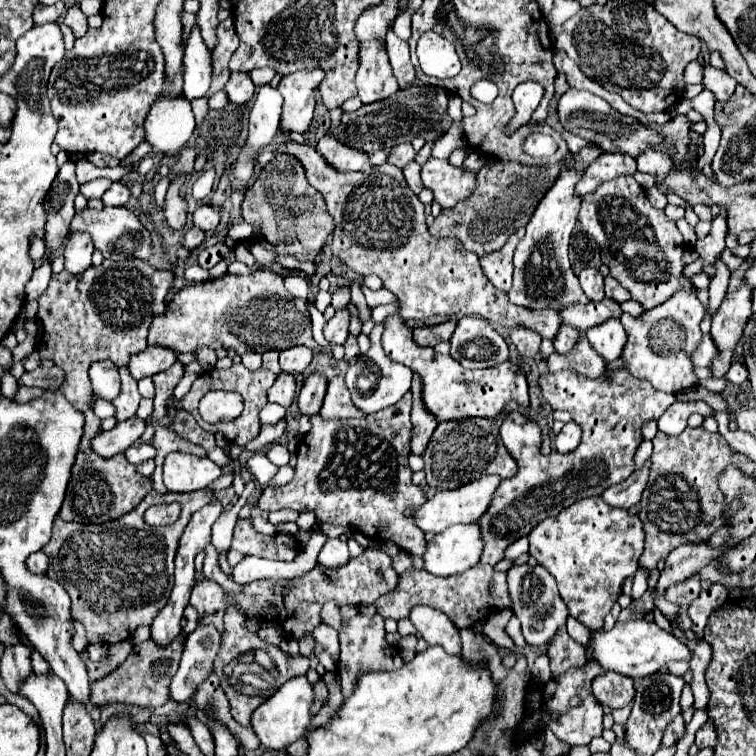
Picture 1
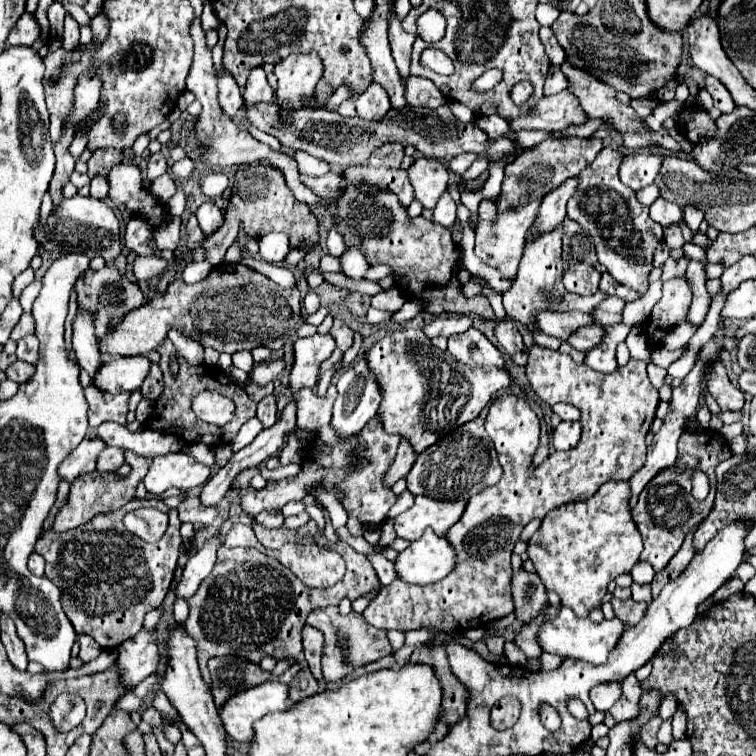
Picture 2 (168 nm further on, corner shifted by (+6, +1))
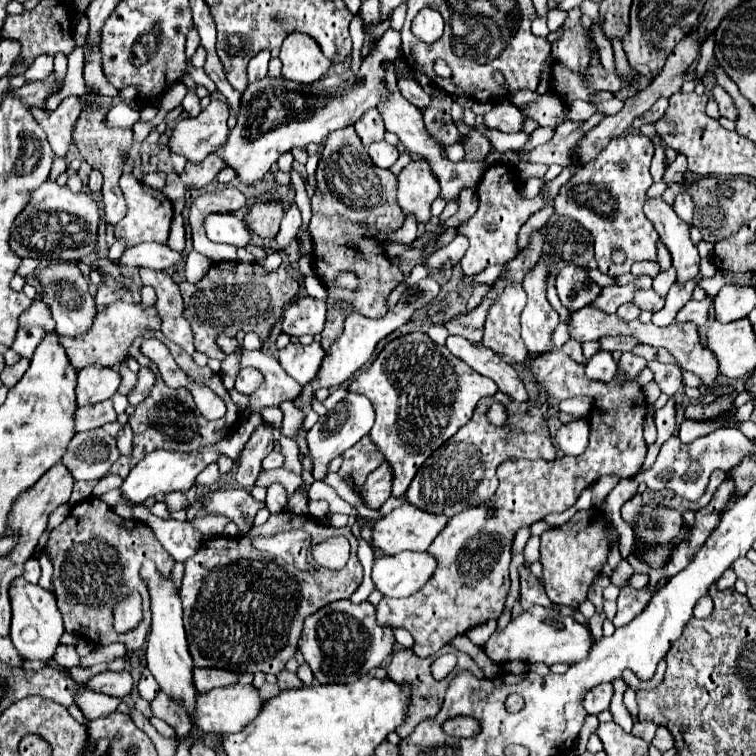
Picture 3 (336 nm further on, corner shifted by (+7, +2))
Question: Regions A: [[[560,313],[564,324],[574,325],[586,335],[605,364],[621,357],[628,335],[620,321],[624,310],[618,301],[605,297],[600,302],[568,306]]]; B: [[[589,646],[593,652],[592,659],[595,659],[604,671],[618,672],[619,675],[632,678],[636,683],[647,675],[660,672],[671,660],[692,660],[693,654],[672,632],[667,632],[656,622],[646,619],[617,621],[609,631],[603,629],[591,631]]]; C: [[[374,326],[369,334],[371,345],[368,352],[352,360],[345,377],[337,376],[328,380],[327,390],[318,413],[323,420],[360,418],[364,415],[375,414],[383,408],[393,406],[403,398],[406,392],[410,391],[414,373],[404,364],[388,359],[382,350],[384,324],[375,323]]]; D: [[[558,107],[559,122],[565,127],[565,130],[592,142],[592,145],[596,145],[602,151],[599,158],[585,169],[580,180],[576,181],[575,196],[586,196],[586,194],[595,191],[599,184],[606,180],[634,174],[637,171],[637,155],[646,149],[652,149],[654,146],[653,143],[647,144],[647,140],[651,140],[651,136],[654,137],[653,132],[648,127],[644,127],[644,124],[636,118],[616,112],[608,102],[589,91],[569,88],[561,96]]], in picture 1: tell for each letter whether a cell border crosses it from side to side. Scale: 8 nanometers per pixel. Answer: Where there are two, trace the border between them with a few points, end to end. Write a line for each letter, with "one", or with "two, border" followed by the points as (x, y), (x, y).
A: two, border (619, 319), (607, 319), (584, 333)
B: one
C: two, border (344, 377), (343, 380), (352, 404), (364, 414)
D: two, border (602, 152), (628, 153), (635, 157)

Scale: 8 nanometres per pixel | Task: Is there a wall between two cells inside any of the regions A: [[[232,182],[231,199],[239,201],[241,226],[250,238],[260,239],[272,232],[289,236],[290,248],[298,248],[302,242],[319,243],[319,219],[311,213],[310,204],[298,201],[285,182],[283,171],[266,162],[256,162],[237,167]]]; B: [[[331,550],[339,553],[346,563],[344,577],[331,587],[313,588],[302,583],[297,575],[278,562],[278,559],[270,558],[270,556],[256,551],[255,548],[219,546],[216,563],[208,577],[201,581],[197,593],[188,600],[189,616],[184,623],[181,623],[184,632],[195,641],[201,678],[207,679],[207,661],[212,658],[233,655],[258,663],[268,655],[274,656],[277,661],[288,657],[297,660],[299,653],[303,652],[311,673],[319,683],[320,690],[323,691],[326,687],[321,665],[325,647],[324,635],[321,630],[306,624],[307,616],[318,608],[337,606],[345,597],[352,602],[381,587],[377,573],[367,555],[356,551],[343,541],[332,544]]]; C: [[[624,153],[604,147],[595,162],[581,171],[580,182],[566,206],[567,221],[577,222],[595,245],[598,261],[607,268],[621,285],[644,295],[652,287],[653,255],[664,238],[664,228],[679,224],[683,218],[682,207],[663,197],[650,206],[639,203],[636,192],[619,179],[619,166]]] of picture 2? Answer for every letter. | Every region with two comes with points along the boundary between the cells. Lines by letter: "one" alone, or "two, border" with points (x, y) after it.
A: one
B: two, border (305, 623), (301, 629), (301, 648), (303, 651)
C: two, border (649, 206), (649, 216), (663, 228)

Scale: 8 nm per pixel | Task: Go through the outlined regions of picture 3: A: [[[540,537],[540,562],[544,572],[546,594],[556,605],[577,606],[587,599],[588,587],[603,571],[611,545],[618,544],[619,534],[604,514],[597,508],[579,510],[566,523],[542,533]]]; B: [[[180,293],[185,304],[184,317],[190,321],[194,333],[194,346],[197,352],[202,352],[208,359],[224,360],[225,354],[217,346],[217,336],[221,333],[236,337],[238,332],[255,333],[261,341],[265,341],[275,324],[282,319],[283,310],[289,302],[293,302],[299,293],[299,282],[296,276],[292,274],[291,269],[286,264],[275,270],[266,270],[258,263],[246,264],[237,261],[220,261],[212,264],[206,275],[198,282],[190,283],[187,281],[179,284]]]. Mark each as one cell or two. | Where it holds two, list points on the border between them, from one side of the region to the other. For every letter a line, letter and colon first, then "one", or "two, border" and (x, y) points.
A: one
B: one

